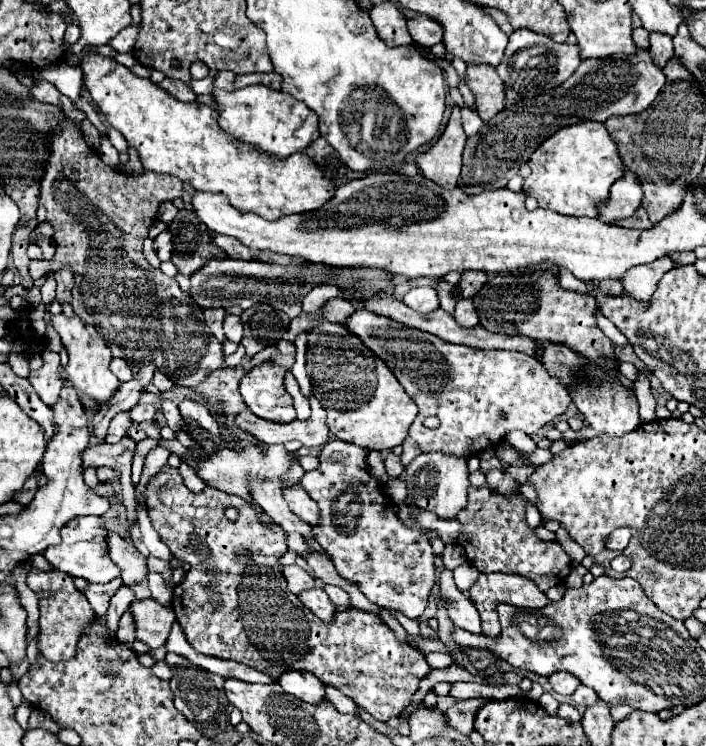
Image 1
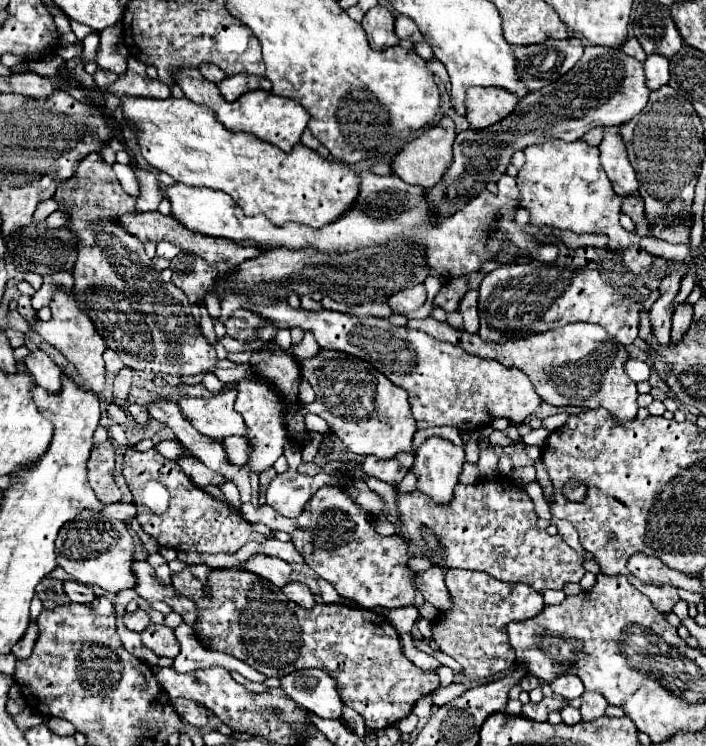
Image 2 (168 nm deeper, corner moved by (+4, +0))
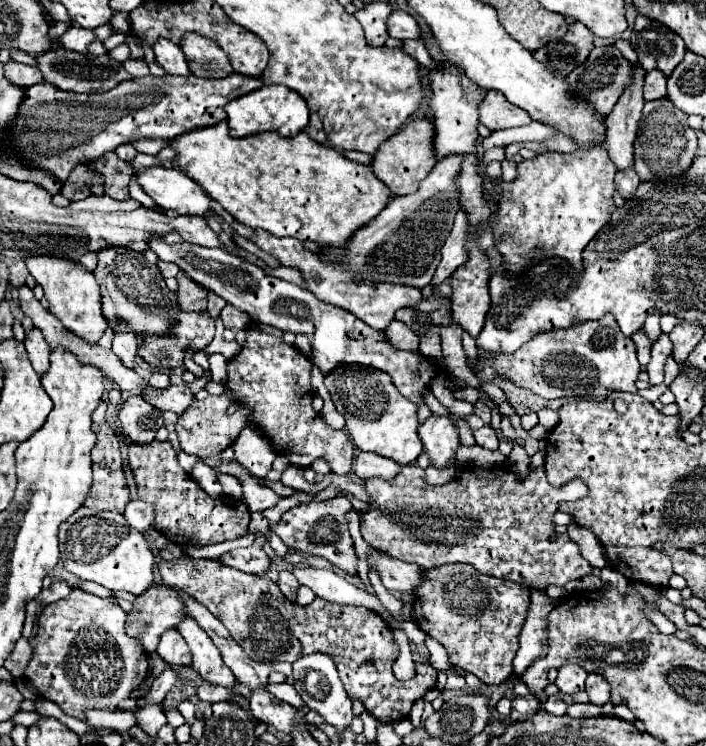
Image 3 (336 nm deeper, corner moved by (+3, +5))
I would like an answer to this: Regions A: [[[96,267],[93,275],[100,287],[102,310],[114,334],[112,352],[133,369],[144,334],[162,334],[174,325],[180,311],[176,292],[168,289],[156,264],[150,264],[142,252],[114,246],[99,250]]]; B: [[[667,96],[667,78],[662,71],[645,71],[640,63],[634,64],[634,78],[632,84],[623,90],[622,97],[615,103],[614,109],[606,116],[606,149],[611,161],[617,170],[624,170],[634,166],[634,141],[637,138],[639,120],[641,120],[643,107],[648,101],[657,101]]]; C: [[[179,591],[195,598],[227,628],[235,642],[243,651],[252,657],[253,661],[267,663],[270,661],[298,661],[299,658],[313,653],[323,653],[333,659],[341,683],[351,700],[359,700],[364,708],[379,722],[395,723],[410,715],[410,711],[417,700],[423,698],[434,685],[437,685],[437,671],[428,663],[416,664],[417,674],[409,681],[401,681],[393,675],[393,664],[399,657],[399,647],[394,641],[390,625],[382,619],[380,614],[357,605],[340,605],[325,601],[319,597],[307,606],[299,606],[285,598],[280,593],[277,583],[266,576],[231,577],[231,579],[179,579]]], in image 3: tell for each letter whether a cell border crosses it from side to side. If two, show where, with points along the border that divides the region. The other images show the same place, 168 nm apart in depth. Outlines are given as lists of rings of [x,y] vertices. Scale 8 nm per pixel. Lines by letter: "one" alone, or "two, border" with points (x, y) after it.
A: two, border (113, 328), (122, 319), (141, 340)
B: two, border (648, 72), (643, 80), (643, 97), (645, 102)
C: one

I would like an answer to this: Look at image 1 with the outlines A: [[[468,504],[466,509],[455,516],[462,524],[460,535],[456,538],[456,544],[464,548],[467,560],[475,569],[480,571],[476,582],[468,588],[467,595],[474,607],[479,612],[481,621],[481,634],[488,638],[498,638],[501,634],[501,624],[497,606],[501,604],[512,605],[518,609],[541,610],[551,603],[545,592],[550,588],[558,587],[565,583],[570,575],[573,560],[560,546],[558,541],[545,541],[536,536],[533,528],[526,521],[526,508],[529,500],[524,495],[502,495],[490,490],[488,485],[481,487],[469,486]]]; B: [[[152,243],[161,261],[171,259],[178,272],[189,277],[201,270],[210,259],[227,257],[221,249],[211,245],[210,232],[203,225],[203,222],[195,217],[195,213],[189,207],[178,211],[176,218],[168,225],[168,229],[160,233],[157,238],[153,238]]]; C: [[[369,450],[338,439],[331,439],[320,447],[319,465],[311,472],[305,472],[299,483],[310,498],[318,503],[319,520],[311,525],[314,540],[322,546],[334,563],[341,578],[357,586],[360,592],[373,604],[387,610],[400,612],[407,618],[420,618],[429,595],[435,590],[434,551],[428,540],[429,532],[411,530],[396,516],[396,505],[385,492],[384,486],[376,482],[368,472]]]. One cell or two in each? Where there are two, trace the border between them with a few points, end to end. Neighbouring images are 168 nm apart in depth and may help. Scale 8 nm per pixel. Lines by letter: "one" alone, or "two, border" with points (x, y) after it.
A: two, border (481, 573), (518, 573), (521, 576), (527, 577), (544, 593)
B: two, border (167, 229), (172, 236), (171, 258)
C: one

